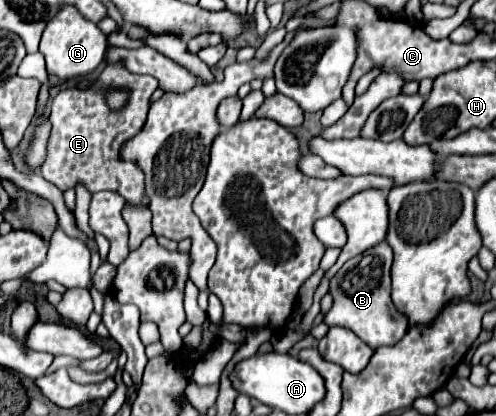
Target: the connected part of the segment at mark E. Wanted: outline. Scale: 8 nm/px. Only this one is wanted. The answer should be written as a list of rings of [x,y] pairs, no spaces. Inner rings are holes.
[[[109,65],[103,69],[97,83],[99,85],[93,89],[65,87],[51,99],[49,119],[53,123],[53,133],[41,175],[61,193],[83,185],[91,195],[99,191],[115,191],[127,199],[129,205],[147,207],[147,195],[143,193],[143,171],[133,161],[121,159],[121,147],[129,141],[129,137],[135,137],[135,133],[143,129],[151,95],[158,88],[158,81],[145,75],[133,75],[121,65]],[[109,85],[127,85],[131,89],[129,103],[121,111],[111,111],[105,103],[103,87]]]

